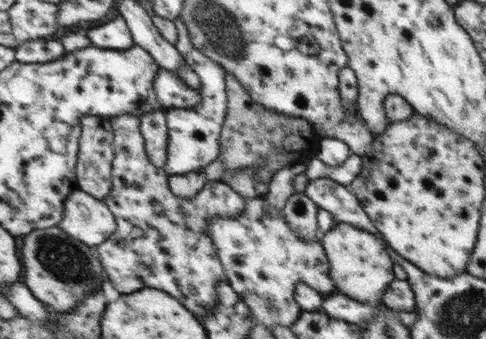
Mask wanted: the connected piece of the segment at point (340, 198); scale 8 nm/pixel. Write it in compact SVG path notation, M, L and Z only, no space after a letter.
M318 178L309 180L304 193L320 208L333 213L339 223L358 226L386 241L384 235L372 223L358 196L348 186L334 179Z

